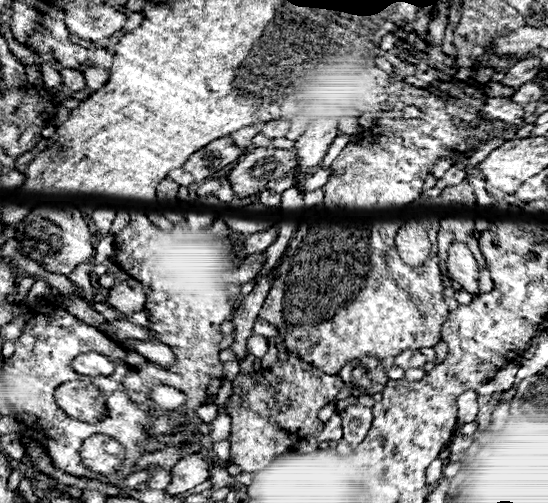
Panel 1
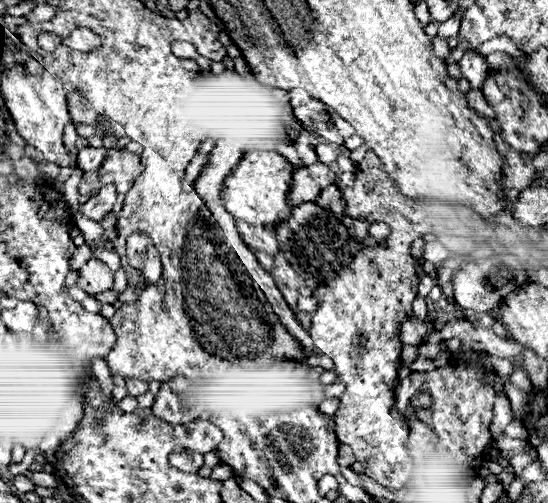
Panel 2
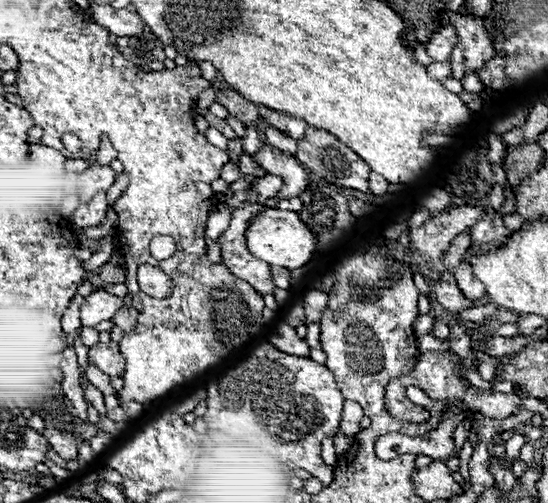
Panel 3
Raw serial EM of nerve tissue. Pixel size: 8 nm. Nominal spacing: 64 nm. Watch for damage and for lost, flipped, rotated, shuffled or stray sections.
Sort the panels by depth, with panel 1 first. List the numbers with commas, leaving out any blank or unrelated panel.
1, 2, 3

